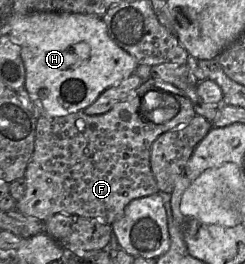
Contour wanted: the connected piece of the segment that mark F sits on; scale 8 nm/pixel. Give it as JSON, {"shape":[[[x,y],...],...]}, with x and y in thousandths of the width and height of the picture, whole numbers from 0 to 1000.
{"shape":[[[620,295],[424,432],[355,436],[318,420],[245,443],[163,439],[147,455],[135,583],[98,663],[102,735],[69,761],[65,795],[167,837],[224,811],[302,811],[453,852],[506,814],[510,784],[539,758],[649,727],[612,629],[616,553],[661,504],[767,470],[796,439],[747,341]]]}

